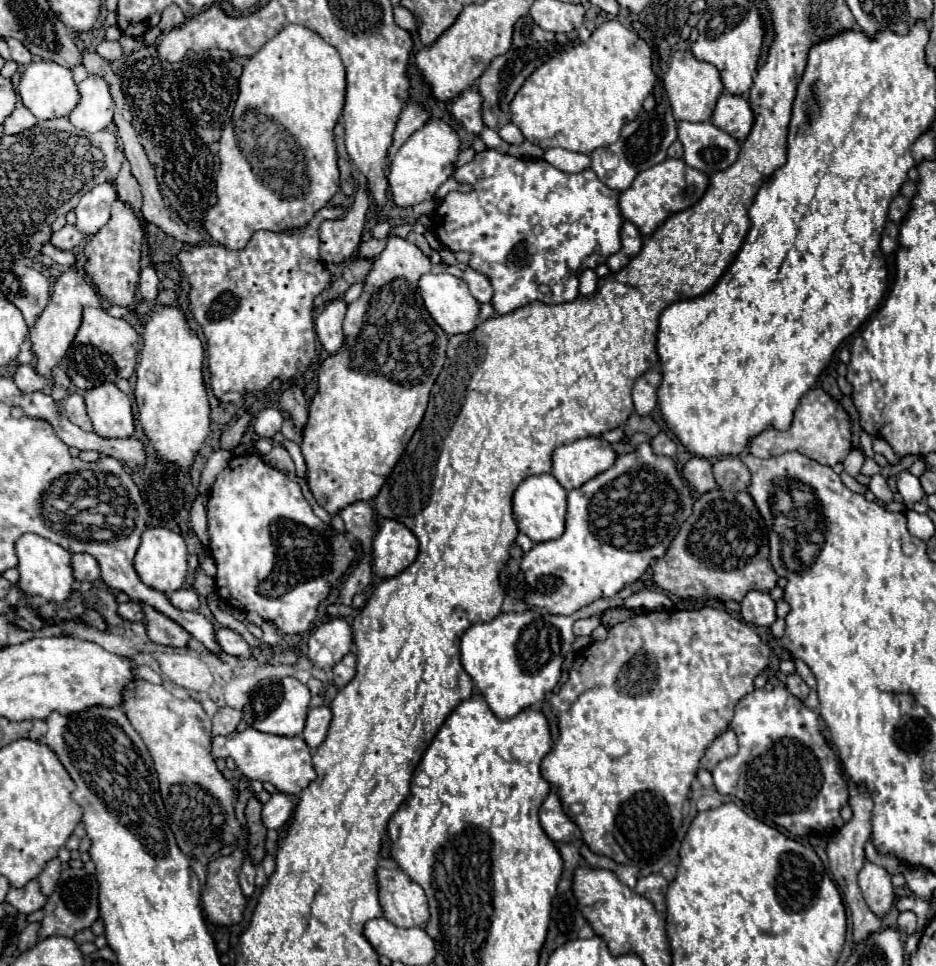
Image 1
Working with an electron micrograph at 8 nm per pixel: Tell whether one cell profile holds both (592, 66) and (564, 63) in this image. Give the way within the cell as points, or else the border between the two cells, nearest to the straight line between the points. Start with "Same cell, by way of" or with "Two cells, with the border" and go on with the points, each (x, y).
Same cell, by way of (578, 60)

